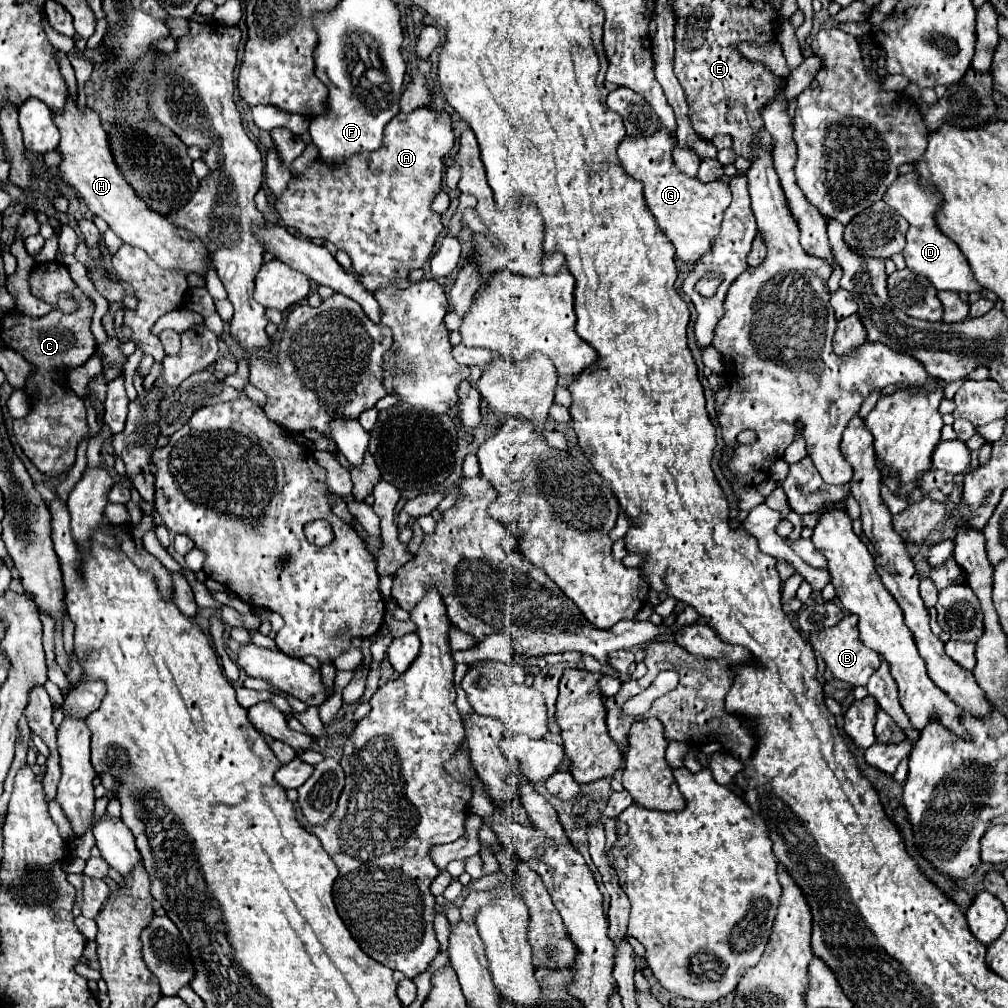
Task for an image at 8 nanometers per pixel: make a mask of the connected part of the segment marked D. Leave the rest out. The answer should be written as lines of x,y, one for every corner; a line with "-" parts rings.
912,173
900,175
888,187
888,191
884,195
884,203
894,207
910,223
906,247
902,253
906,267
914,273
928,277
928,281
938,291
982,291
980,283
972,275
972,269
970,269
966,257
962,255
962,251
938,229
938,225
934,221
934,213
938,211
938,205
940,205
938,199
940,199
940,195
936,191
918,187
916,175
912,175

